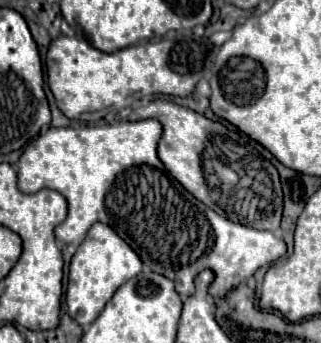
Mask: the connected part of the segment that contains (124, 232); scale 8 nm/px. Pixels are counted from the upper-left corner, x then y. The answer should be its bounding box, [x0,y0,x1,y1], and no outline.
[17,119,285,299]

